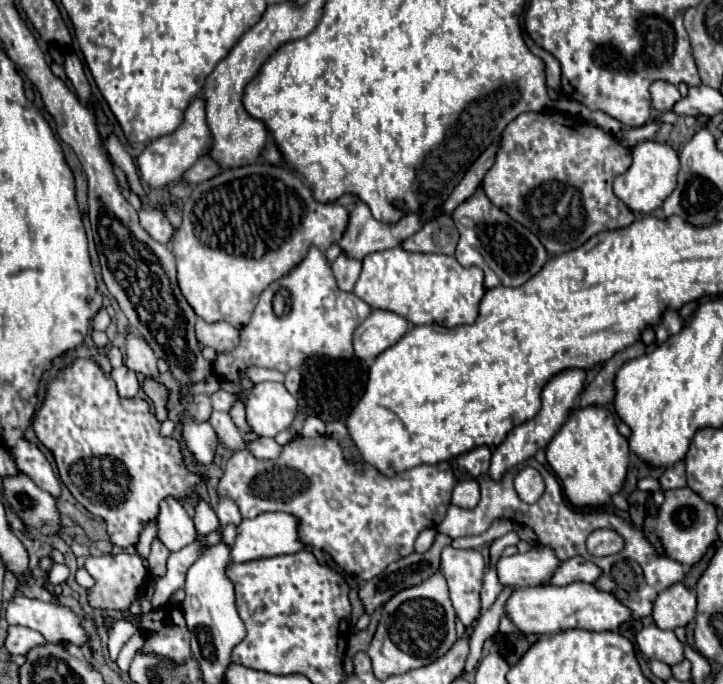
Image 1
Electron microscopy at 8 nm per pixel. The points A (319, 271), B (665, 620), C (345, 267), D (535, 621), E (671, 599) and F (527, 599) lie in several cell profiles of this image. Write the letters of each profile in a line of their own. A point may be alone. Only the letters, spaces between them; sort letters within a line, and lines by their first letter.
A
B E
C
D F

